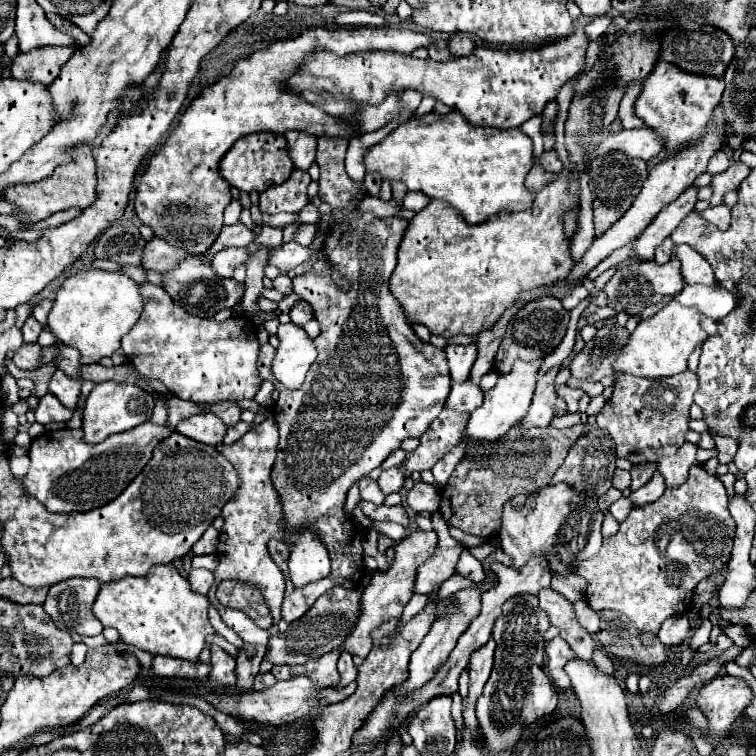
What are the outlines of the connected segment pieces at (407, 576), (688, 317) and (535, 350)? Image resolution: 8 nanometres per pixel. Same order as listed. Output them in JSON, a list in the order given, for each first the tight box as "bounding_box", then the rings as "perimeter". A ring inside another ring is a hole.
[{"bounding_box":[339,530,437,658],"perimeter":[[[419,530],[419,532],[411,534],[411,536],[407,536],[405,540],[401,540],[401,542],[395,546],[395,560],[393,560],[393,566],[389,568],[389,572],[385,572],[385,574],[375,572],[375,574],[371,576],[369,586],[363,590],[357,622],[355,622],[351,634],[345,638],[345,642],[343,642],[343,646],[339,648],[339,652],[349,652],[349,654],[361,656],[361,658],[365,658],[365,656],[371,652],[371,648],[373,648],[371,632],[373,632],[375,628],[379,628],[381,624],[389,622],[389,620],[401,618],[405,604],[407,604],[407,602],[411,600],[411,596],[413,596],[415,572],[417,572],[417,568],[431,556],[431,552],[435,550],[435,546],[437,546],[437,534],[435,534],[435,532],[423,532],[423,530]]]},{"bounding_box":[613,298,709,378],"perimeter":[[[673,298],[653,318],[639,322],[627,346],[623,348],[623,354],[619,354],[619,358],[613,362],[613,368],[617,372],[643,376],[643,378],[675,376],[687,370],[689,354],[709,338],[709,334],[701,326],[701,320],[703,320],[703,312],[697,306],[683,306]]]},{"bounding_box":[495,296,569,376],"perimeter":[[[543,296],[543,298],[537,298],[529,304],[525,304],[515,314],[515,318],[511,318],[511,322],[507,324],[509,330],[503,336],[503,342],[501,342],[497,356],[495,356],[495,372],[499,376],[509,374],[515,360],[533,362],[533,360],[545,358],[561,344],[561,340],[567,332],[567,324],[569,324],[569,310],[565,310],[561,300],[555,296]]]}]

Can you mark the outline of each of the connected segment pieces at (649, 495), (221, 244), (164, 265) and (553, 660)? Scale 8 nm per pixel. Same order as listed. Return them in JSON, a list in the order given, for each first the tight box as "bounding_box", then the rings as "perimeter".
[{"bounding_box":[629,472,665,506],"perimeter":[[[655,472],[653,478],[651,478],[643,488],[631,492],[629,500],[633,502],[633,506],[645,506],[645,504],[649,504],[649,502],[655,502],[663,492],[665,492],[665,482],[663,482],[661,474]]]},{"bounding_box":[197,222,255,264],"perimeter":[[[237,222],[237,224],[233,224],[233,226],[223,226],[223,230],[221,230],[221,234],[217,236],[217,240],[213,242],[211,250],[207,250],[207,254],[199,254],[197,258],[207,264],[207,262],[213,260],[213,256],[215,256],[219,250],[231,248],[231,246],[235,246],[235,248],[247,246],[251,240],[255,240],[255,234],[253,234],[245,224],[241,224],[241,222]]]},{"bounding_box":[141,236,189,274],"perimeter":[[[155,236],[153,240],[147,242],[141,264],[147,270],[155,270],[155,272],[163,274],[163,272],[179,266],[179,262],[183,262],[183,258],[187,258],[187,256],[189,256],[187,250],[179,250],[179,248],[167,244],[165,238]]]},{"bounding_box":[545,638,575,688],"perimeter":[[[553,638],[551,642],[547,642],[545,646],[545,662],[547,662],[547,670],[553,678],[553,682],[561,688],[569,688],[569,676],[565,674],[563,666],[567,664],[569,658],[573,658],[575,652],[571,650],[571,646],[561,640],[561,638]]]}]

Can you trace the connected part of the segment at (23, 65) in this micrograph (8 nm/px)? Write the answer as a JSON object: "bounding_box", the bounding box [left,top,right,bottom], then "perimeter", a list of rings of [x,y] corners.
{"bounding_box":[11,46,73,86],"perimeter":[[[45,46],[25,54],[21,52],[11,62],[11,78],[43,82],[45,86],[49,86],[59,76],[63,62],[67,62],[71,54],[73,48],[55,48],[55,46]]]}

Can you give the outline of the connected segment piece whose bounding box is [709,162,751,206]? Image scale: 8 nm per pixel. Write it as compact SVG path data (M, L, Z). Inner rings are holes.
M735 162L731 164L725 172L717 174L713 180L711 180L711 188L713 188L713 196L709 200L709 206L719 206L723 204L723 196L731 190L737 190L739 184L749 176L751 168L745 166L743 162Z

